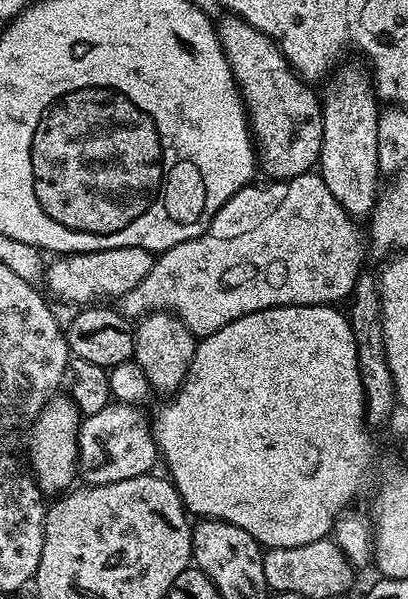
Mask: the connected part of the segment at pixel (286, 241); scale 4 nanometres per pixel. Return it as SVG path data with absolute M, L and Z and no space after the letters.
M320 173L300 174L294 178L273 180L268 184L270 186L257 186L258 184L245 186L238 194L231 196L227 200L227 204L223 204L223 208L219 208L219 212L213 217L211 224L199 237L187 240L183 244L175 244L170 250L164 251L154 261L151 272L147 272L145 279L135 288L131 288L131 292L127 292L119 299L120 313L136 320L154 312L168 312L177 317L192 334L204 336L219 332L219 328L231 324L231 320L239 320L251 312L259 312L272 306L327 306L340 303L340 298L348 299L363 270L361 267L361 242L357 239L356 228L353 227L356 226L354 219L350 218L349 213L339 205L335 196L331 196L331 190L327 188Z

